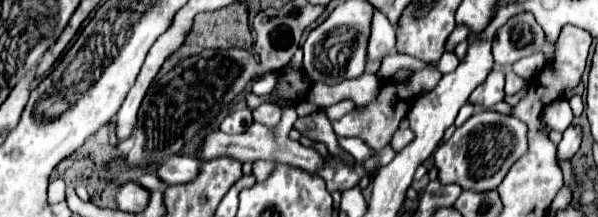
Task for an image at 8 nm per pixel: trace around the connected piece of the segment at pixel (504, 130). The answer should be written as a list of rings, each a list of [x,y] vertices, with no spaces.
[[[479,112],[473,114],[455,134],[443,142],[435,154],[435,168],[439,170],[439,182],[459,184],[463,190],[489,192],[495,190],[509,168],[527,152],[527,126],[517,122],[517,118],[497,114],[497,112]]]

